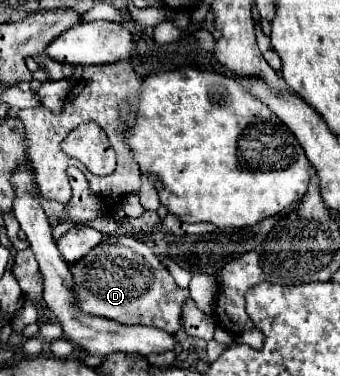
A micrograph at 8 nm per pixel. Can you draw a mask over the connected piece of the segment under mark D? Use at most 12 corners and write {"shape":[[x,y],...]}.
{"shape":[[133,236],[69,264],[75,304],[175,334],[187,290]]}

